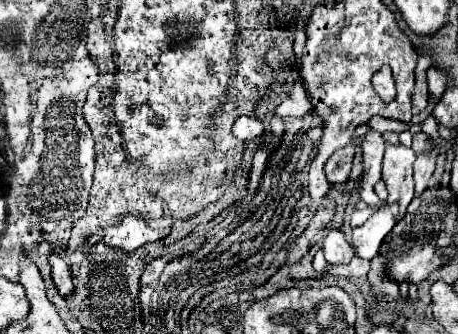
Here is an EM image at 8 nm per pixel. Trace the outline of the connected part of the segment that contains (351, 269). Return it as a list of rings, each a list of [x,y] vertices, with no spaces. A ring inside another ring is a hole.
[[[354,256],[350,260],[350,264],[342,264],[342,266],[330,266],[330,264],[326,264],[326,274],[330,274],[330,276],[342,276],[342,278],[361,278],[367,276],[370,268],[370,261]]]

